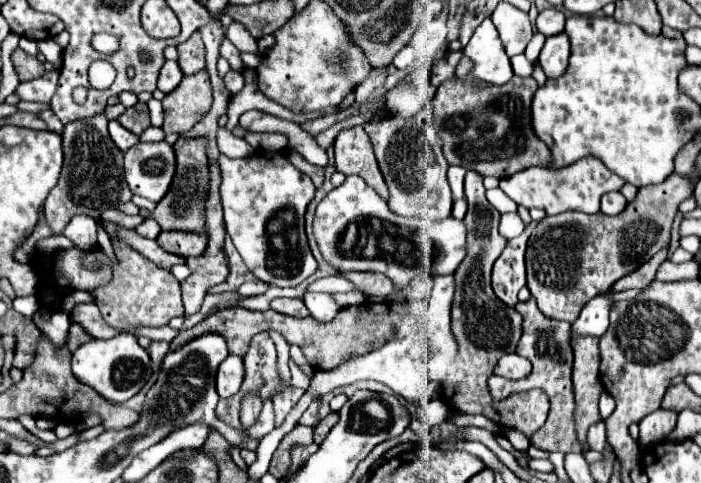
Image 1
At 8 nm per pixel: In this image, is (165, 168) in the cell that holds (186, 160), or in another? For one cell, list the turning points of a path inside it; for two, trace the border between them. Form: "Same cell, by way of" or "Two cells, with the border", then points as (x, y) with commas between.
Two cells, with the border (157, 203), (161, 201), (163, 197), (166, 197), (166, 194), (169, 192), (172, 182), (175, 178), (177, 160), (173, 146)

